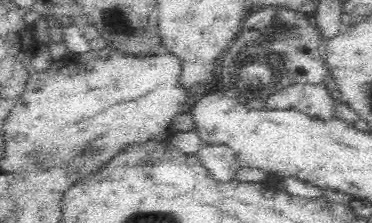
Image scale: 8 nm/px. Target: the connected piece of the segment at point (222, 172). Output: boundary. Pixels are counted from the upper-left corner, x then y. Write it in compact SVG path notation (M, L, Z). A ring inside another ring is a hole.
M203 143L196 154L212 179L220 183L235 179L240 165L231 147L224 144Z

